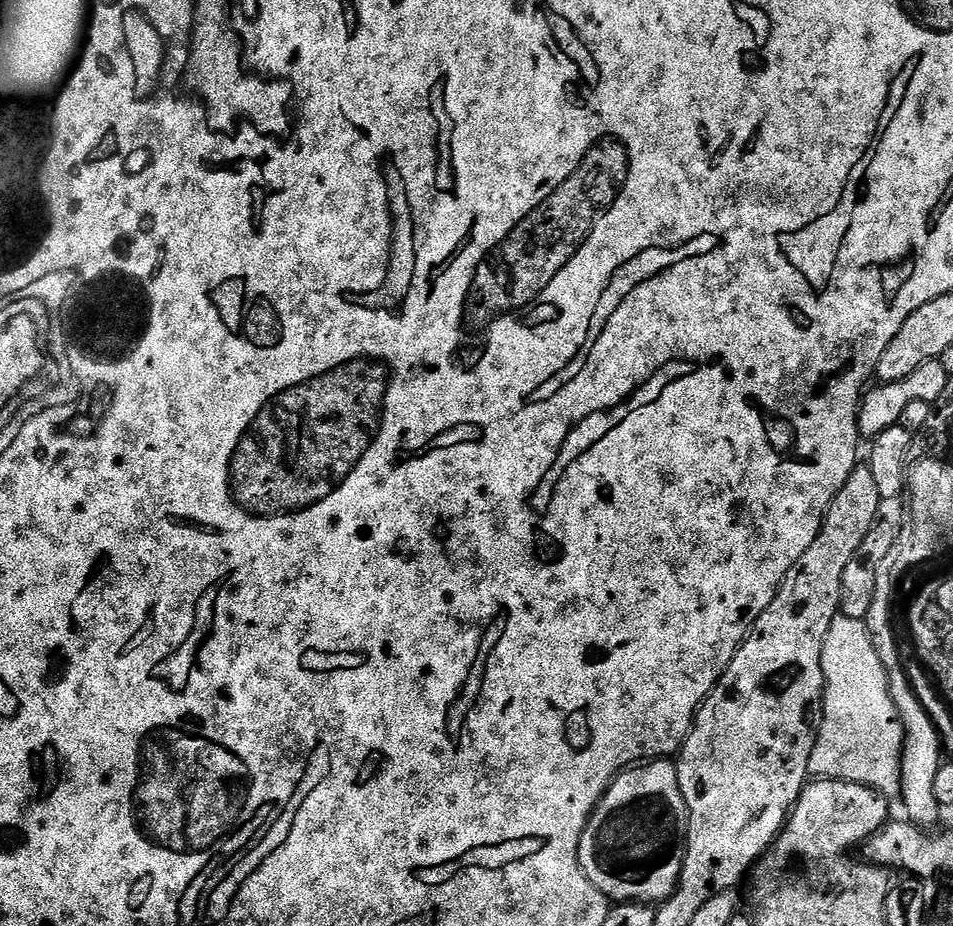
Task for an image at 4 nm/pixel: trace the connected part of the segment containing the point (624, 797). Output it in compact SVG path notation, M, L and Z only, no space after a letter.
M657 758L620 773L604 791L584 836L580 839L580 864L584 872L612 902L663 902L676 893L686 851L688 807L678 786L676 765L671 759Z

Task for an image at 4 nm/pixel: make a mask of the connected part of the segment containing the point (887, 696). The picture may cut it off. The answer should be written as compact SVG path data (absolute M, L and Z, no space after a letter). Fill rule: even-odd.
M837 615L830 626L830 630L824 639L822 646L822 670L824 671L824 695L822 697L822 708L824 704L824 721L818 724L816 732L816 744L812 748L812 757L808 763L809 773L816 778L827 778L829 780L850 780L853 784L864 784L868 788L874 788L881 794L894 794L900 792L900 755L904 749L904 722L900 719L900 711L896 708L896 703L892 701L892 692L888 688L888 670L883 662L878 658L878 650L874 646L872 636L868 633L868 625L858 618L846 618Z

